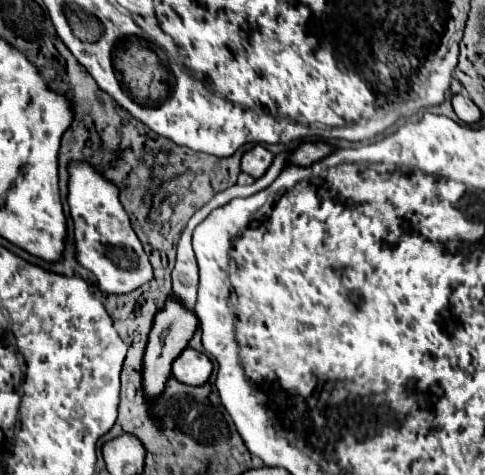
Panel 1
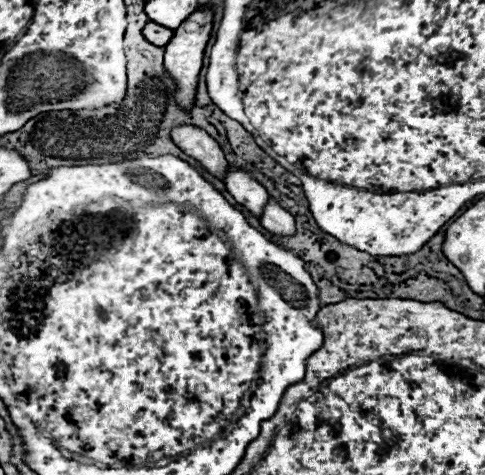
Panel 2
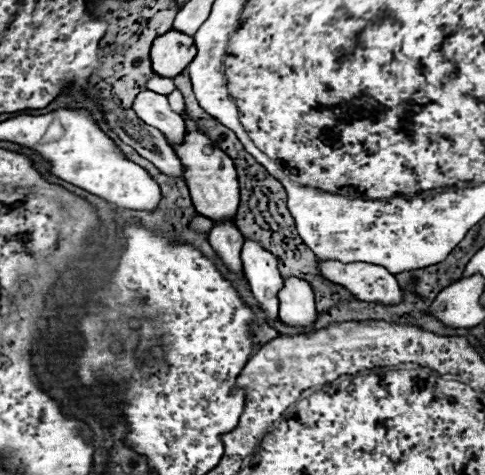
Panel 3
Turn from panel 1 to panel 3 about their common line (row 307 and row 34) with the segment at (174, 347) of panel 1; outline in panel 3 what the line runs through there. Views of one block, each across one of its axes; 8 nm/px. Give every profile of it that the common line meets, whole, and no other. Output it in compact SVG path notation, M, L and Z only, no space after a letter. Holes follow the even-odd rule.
M170 30L162 38L154 40L150 60L158 76L174 78L192 62L194 54L196 54L194 38L178 34L178 30Z

